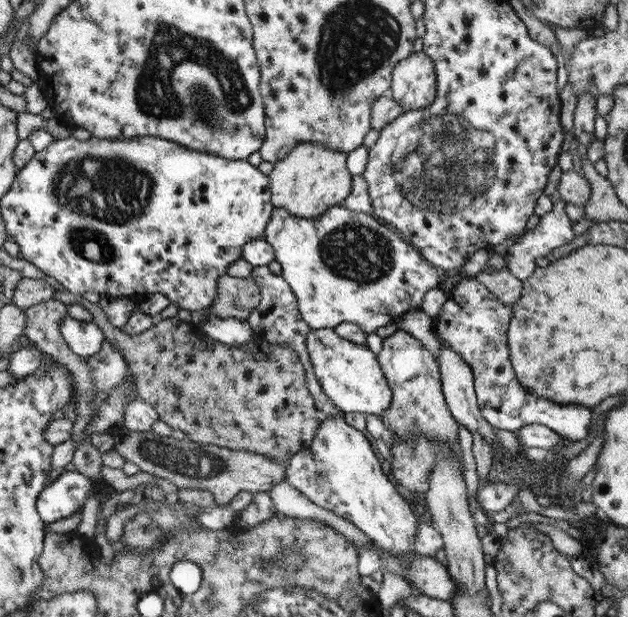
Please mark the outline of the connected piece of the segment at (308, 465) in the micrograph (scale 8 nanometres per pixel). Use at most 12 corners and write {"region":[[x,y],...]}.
{"region":[[322,416],[285,479],[401,560],[417,513],[367,433]]}

